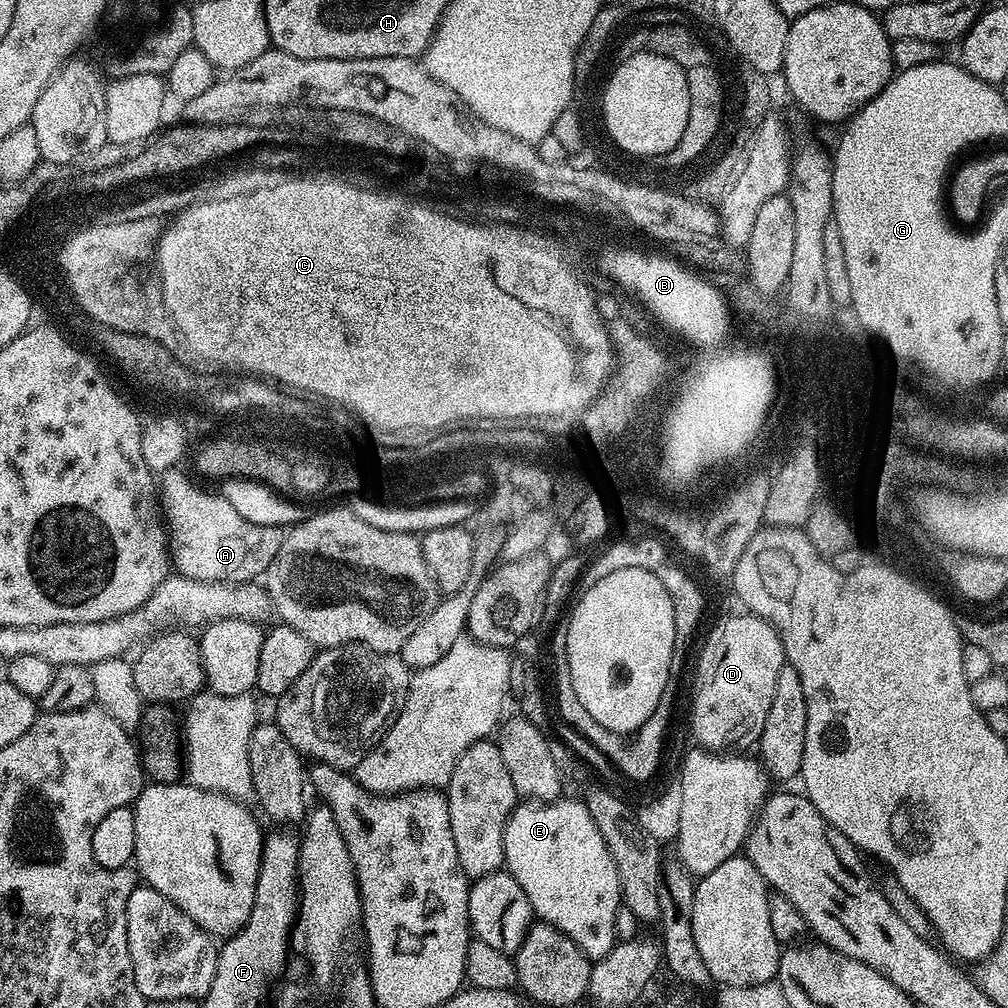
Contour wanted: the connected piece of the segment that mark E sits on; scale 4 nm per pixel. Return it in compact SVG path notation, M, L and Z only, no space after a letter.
M583 799L517 803L504 831L504 863L507 872L522 886L537 921L562 930L593 961L610 954L618 942L616 915L622 907L620 879L614 858Z

